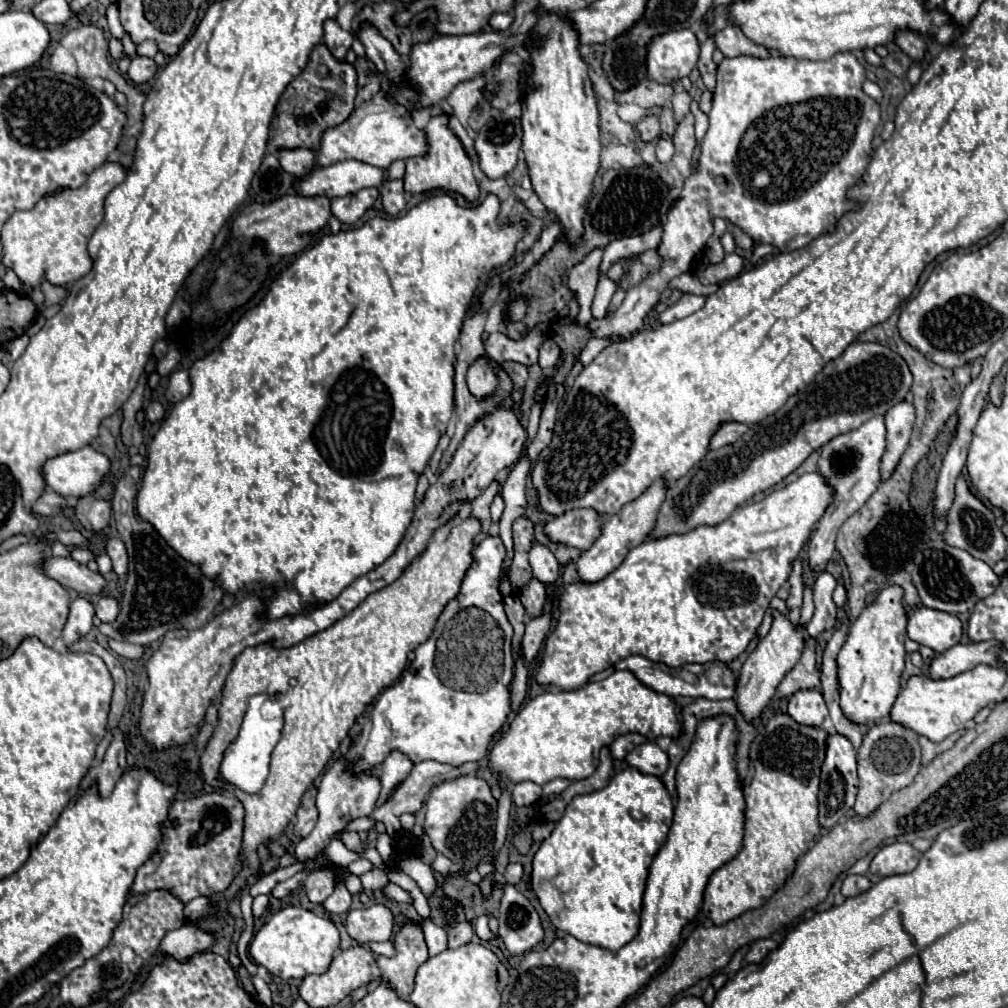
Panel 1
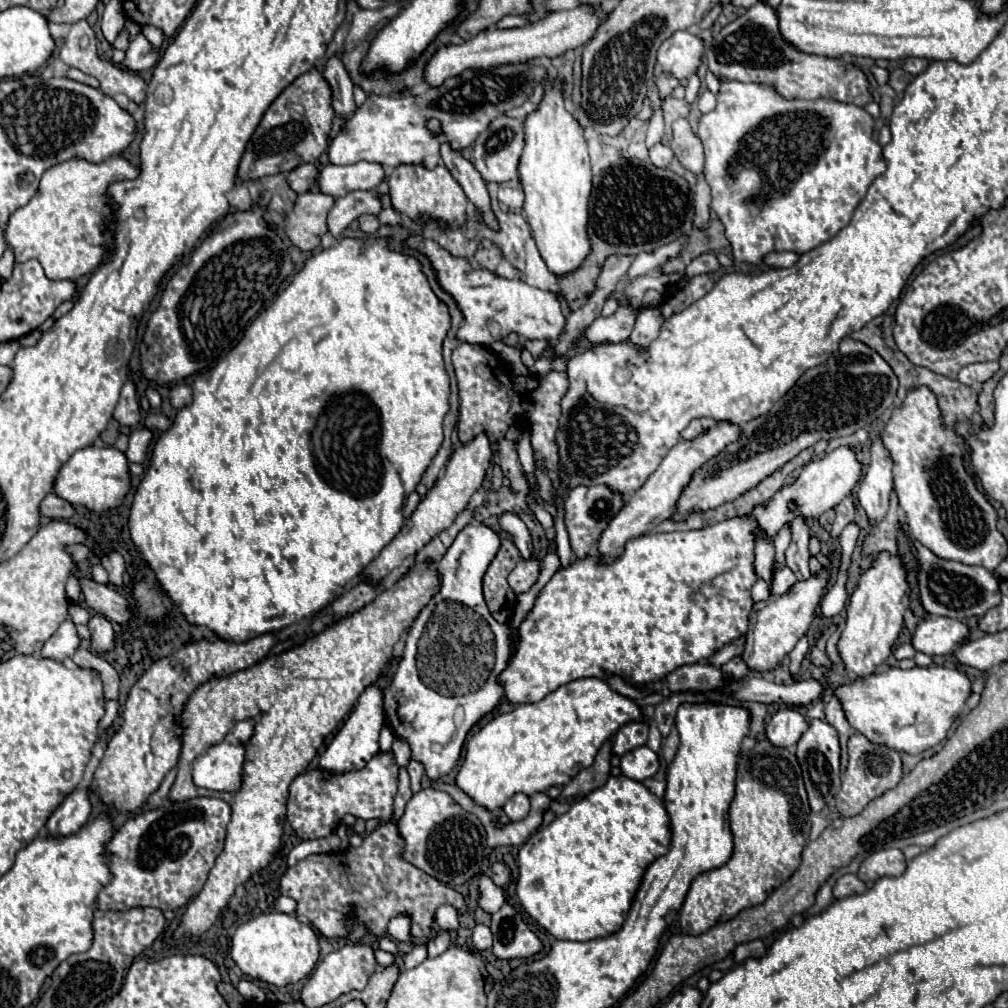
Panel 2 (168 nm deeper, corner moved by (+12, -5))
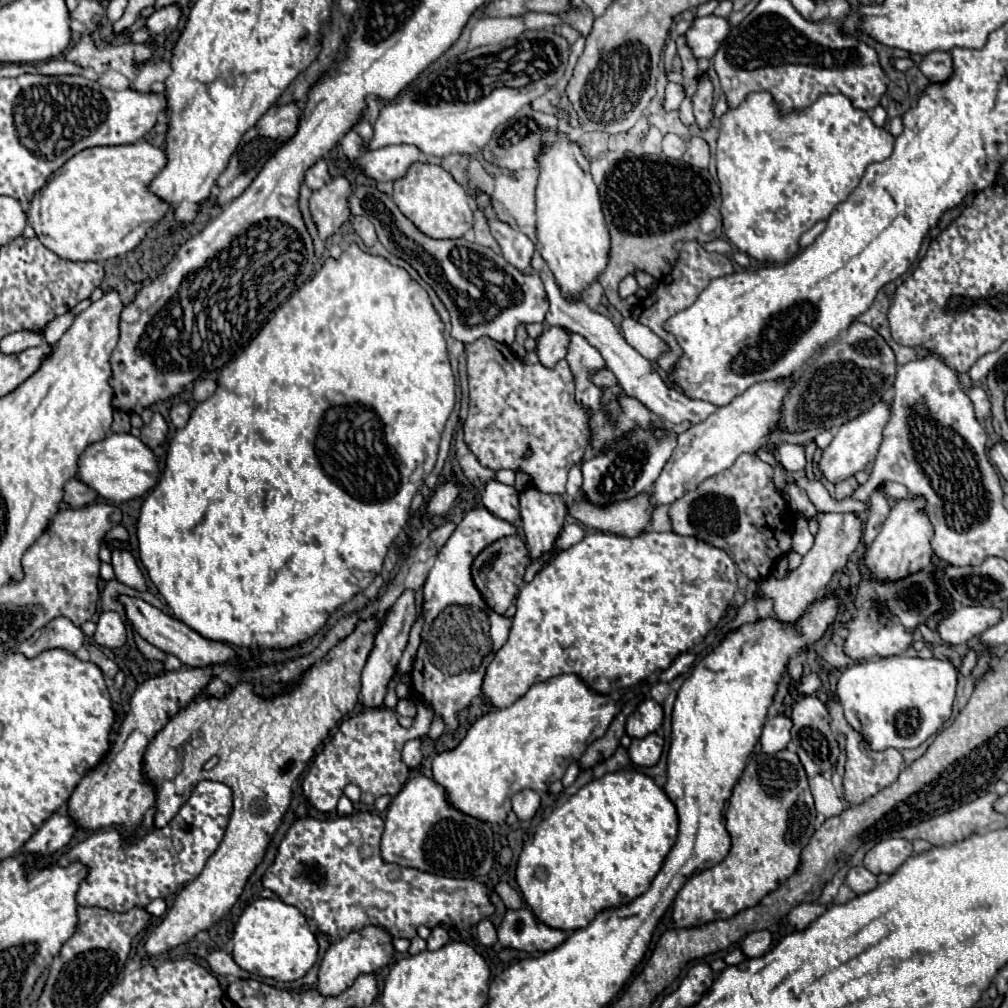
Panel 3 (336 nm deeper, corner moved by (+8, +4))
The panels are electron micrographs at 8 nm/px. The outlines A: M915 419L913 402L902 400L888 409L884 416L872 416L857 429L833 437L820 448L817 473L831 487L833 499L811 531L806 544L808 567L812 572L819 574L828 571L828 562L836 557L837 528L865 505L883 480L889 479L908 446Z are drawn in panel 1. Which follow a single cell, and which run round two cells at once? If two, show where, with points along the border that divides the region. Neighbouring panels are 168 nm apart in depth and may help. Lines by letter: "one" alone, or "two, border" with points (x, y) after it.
A: two, border (884, 416), (886, 450), (883, 453), (879, 466), (883, 479)

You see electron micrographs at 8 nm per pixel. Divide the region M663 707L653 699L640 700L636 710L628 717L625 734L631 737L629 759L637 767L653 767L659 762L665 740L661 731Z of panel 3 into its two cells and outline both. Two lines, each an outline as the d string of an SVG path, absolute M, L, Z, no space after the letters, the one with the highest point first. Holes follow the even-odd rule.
M646 697L640 700L636 710L628 717L625 734L631 739L642 739L651 733L660 733L663 718L662 705Z
M651 733L642 739L632 739L628 749L629 759L637 767L653 767L659 762L665 740L662 733Z

